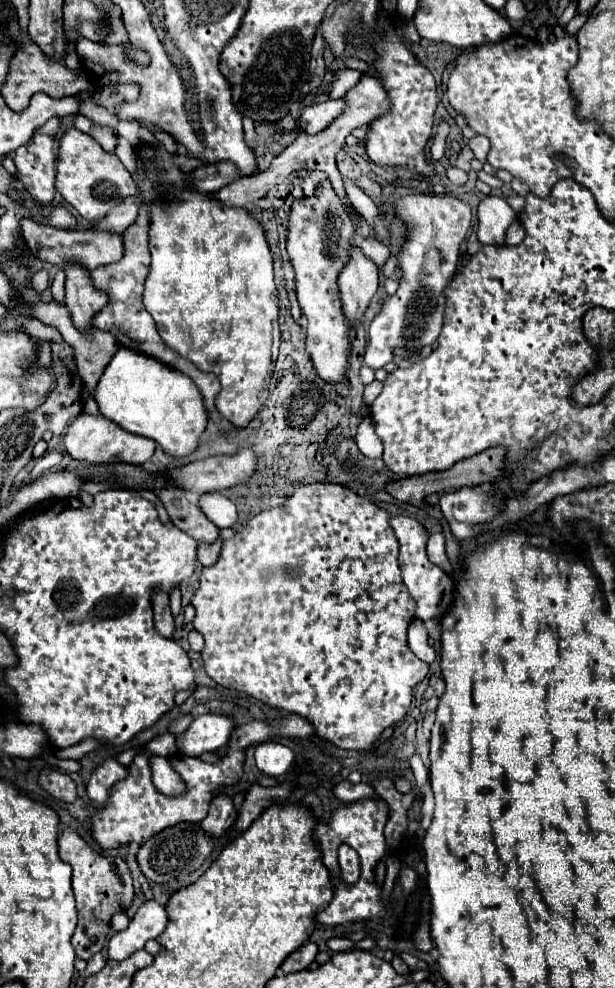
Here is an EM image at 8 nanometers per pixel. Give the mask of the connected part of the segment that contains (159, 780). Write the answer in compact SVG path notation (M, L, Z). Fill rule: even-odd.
M151 757L151 771L153 771L153 783L159 793L163 795L181 795L185 791L185 785L181 777L171 767L169 759L165 757Z

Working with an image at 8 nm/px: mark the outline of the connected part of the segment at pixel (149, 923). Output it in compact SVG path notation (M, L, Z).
M145 901L125 931L119 931L109 941L109 959L123 961L143 949L149 939L157 939L167 927L165 907L157 901Z

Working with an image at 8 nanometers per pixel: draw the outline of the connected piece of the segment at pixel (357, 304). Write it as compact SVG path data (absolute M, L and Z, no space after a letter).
M353 247L349 249L349 261L341 269L337 285L347 321L351 325L361 323L363 313L379 287L377 265L359 247Z

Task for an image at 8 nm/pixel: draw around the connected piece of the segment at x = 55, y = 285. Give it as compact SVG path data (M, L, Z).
M63 269L55 275L55 279L53 279L53 283L51 283L51 293L53 293L53 299L57 301L57 303L63 303L65 301L65 287L63 287L63 283L65 283L65 273L63 273Z

